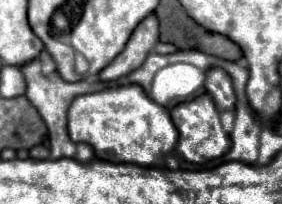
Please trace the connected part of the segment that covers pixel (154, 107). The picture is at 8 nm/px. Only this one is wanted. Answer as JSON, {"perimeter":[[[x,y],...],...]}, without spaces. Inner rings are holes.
{"perimeter":[[[136,83],[78,95],[68,109],[68,131],[72,141],[90,143],[100,159],[112,163],[136,163],[142,167],[162,165],[164,157],[178,141],[178,131],[168,109],[154,103]]]}

